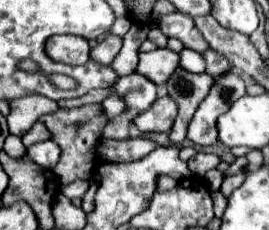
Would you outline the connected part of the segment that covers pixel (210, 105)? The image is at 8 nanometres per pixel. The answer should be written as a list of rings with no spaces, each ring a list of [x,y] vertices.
[[[226,73],[220,79],[216,79],[216,85],[210,89],[208,97],[200,103],[198,111],[194,113],[194,119],[190,121],[188,139],[200,147],[214,145],[218,139],[216,131],[218,115],[226,113],[230,105],[244,95],[246,95],[246,83],[240,75]]]

